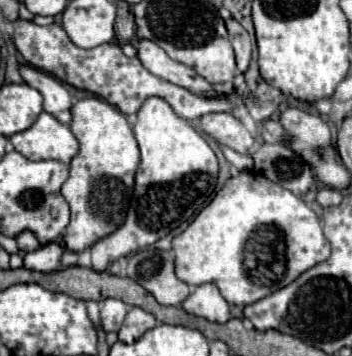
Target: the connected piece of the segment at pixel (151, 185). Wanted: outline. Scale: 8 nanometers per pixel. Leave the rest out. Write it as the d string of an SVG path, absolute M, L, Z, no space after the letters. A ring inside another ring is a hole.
M149 97L137 113L133 133L141 149L141 165L135 177L135 197L125 223L91 247L93 269L99 273L107 271L111 261L151 245L181 223L191 221L207 205L217 183L219 169L213 149L189 121L175 115L167 101Z

